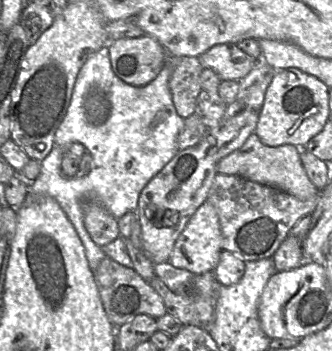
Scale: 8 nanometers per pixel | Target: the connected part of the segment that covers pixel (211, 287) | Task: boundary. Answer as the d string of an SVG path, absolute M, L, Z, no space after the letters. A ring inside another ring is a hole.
M213 272L194 275L182 293L170 290L157 276L150 285L161 296L168 314L183 325L210 331L215 321L219 287L222 286Z

